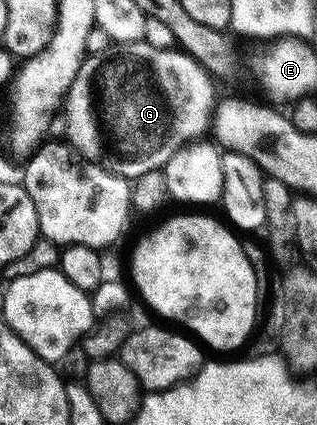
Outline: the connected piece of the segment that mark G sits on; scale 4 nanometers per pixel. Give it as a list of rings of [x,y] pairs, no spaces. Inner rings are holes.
[[[143,40],[141,42],[120,42],[117,44],[107,45],[107,50],[102,50],[99,54],[91,53],[89,56],[83,57],[80,68],[76,72],[76,76],[72,80],[70,90],[65,94],[64,113],[66,112],[66,130],[69,141],[83,155],[89,157],[91,162],[97,162],[98,165],[106,167],[114,174],[120,174],[127,180],[139,178],[144,172],[149,170],[157,170],[165,166],[166,161],[169,160],[177,150],[185,146],[187,142],[193,142],[201,139],[202,134],[211,129],[212,126],[212,111],[216,105],[216,97],[214,98],[214,82],[215,79],[206,73],[195,58],[186,53],[181,48],[173,48],[174,50],[165,50],[162,46],[153,46],[150,40]]]

